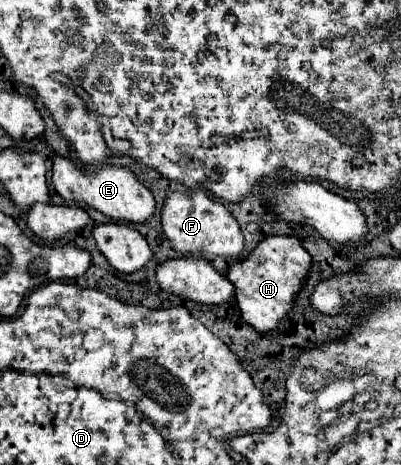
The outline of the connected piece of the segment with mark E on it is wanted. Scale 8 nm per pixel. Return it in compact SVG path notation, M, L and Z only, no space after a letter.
M56 155L54 167L52 167L52 185L54 185L54 191L64 201L86 203L86 205L94 207L96 211L108 215L114 221L142 223L148 217L152 217L156 211L156 203L154 203L152 193L138 181L138 177L128 167L106 165L98 171L82 171L74 161Z

